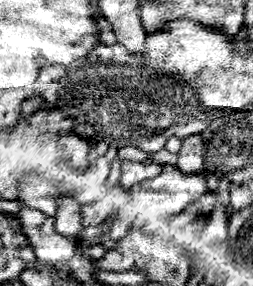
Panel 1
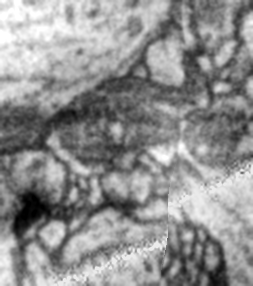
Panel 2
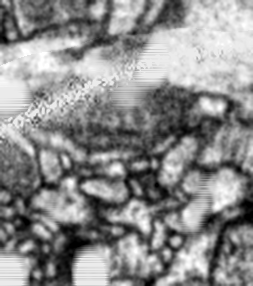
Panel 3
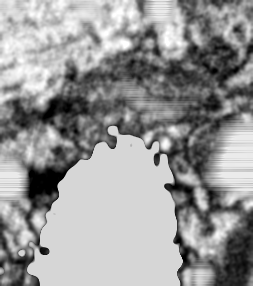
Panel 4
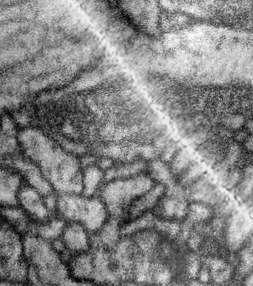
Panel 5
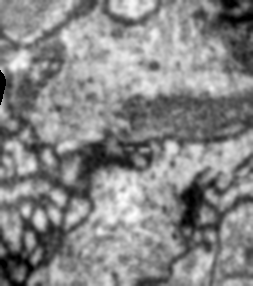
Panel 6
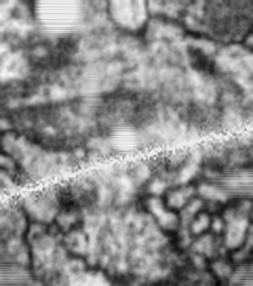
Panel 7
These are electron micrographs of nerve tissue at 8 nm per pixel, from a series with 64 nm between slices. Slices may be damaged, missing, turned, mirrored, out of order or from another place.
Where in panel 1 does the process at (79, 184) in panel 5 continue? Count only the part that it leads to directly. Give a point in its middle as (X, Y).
(76, 151)

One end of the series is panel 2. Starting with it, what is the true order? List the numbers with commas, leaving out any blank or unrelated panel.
2, 4, 1, 3, 5, 7, 6

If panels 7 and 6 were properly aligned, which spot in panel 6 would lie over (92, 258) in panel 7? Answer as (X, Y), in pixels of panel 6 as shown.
(157, 264)

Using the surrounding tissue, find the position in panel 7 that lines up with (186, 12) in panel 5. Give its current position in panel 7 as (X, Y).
(173, 20)

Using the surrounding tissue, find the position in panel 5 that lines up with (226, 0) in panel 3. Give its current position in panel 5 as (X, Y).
(51, 5)

